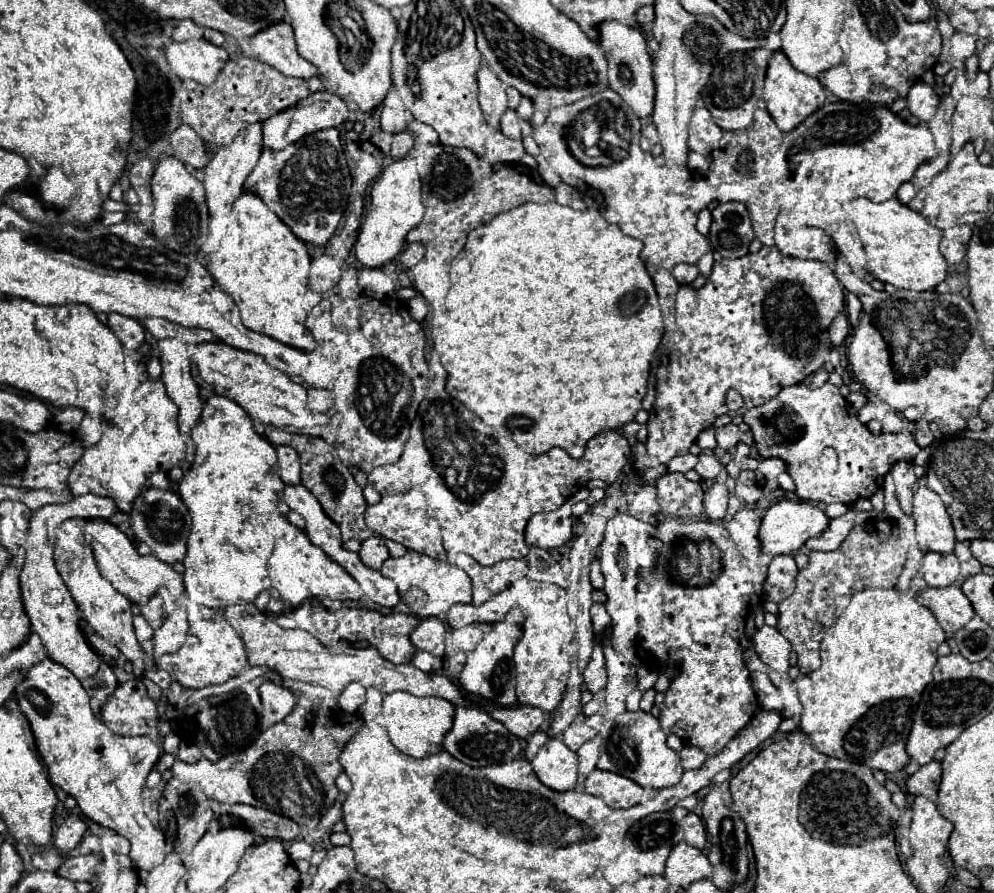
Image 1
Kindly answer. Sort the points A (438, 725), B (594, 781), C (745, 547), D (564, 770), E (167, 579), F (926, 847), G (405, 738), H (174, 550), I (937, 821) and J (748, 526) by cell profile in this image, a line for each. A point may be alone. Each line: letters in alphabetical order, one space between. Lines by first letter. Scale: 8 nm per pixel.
A G
B
C J
D
E
F I
H

